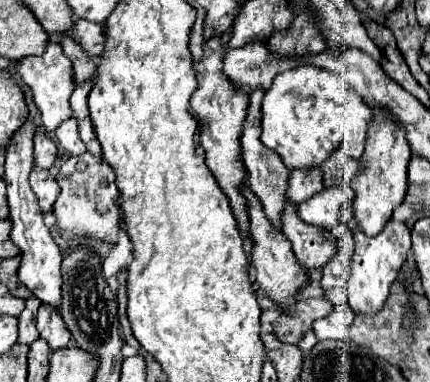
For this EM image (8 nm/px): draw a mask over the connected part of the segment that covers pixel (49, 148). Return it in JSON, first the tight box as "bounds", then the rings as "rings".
{"bounds":[34,134,56,170],"rings":[[[46,134],[34,136],[34,166],[42,170],[50,170],[56,160],[56,144],[46,138]]]}

